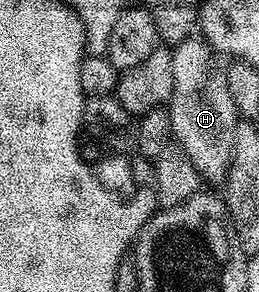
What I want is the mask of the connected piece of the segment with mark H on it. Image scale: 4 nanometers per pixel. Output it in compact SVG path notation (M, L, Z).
M193 35L172 49L174 91L166 108L172 124L172 135L179 152L194 163L205 182L223 182L228 176L234 155L234 131L238 114L230 90L226 88L226 75L219 65L217 54L203 36Z

